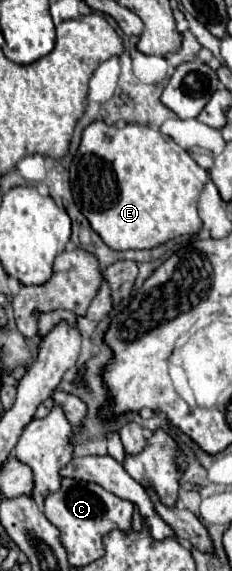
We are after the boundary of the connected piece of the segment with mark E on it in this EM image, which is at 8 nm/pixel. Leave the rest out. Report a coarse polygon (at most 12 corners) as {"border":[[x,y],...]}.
{"border":[[141,124],[83,130],[77,208],[113,250],[197,234],[209,180]]}

